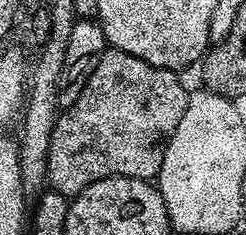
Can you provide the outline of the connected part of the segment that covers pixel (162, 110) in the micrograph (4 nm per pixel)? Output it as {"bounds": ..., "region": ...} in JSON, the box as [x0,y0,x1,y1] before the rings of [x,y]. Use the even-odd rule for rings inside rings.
{"bounds":[48,49,189,197],"region":[[[115,49],[104,51],[98,61],[98,65],[94,65],[94,71],[90,73],[90,81],[86,81],[82,93],[78,93],[78,101],[74,101],[74,105],[63,108],[57,114],[56,124],[50,137],[50,149],[48,150],[48,182],[51,190],[56,191],[59,195],[74,197],[82,189],[94,185],[94,181],[109,179],[115,175],[130,177],[131,179],[155,180],[159,171],[162,169],[163,155],[166,153],[171,135],[178,128],[178,123],[182,119],[183,113],[186,112],[188,105],[189,88],[184,88],[183,81],[176,75],[179,74],[175,70],[167,67],[155,67],[125,51],[117,51]]]}

